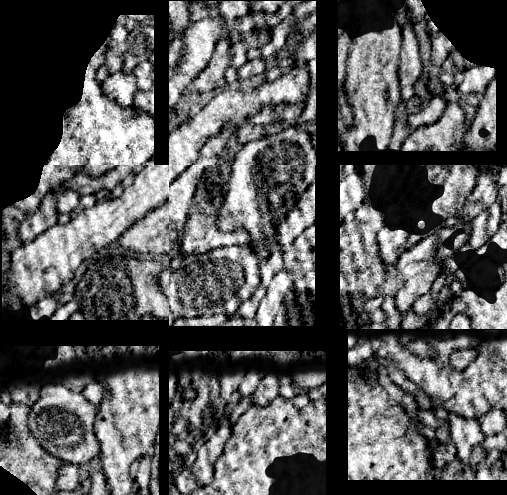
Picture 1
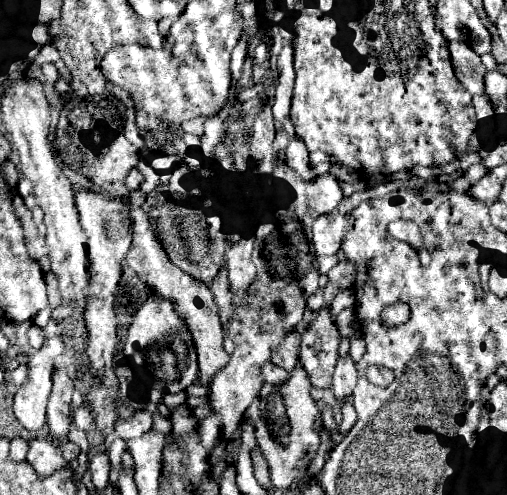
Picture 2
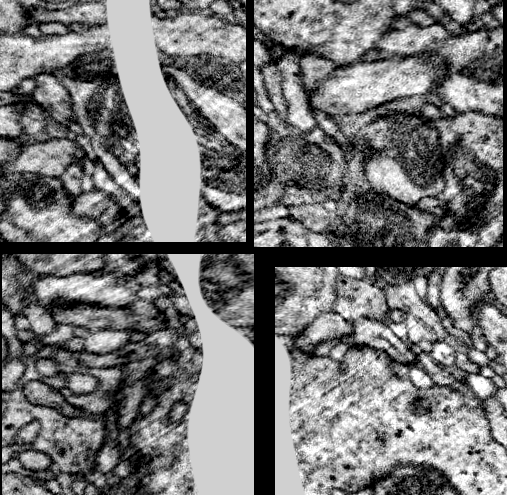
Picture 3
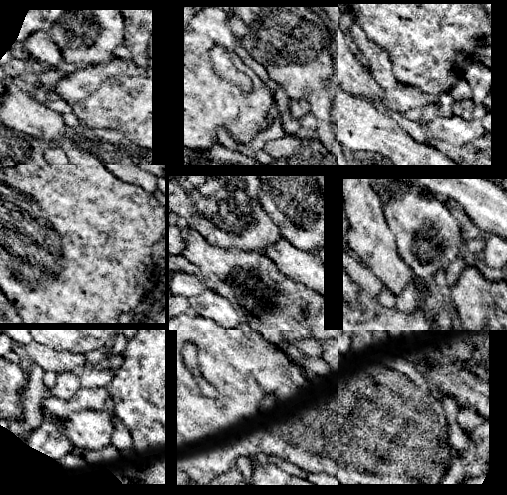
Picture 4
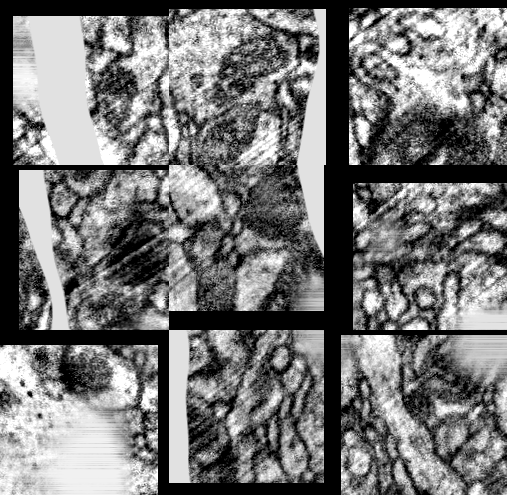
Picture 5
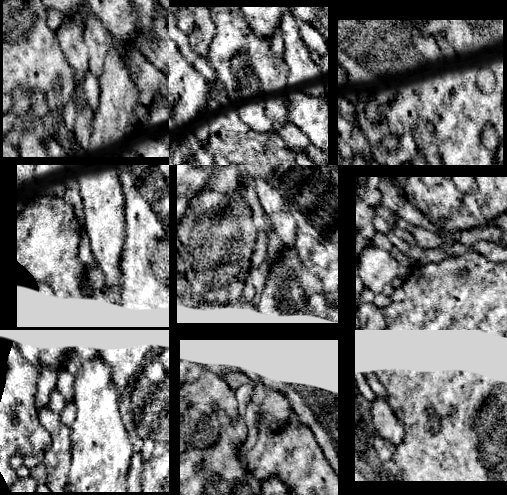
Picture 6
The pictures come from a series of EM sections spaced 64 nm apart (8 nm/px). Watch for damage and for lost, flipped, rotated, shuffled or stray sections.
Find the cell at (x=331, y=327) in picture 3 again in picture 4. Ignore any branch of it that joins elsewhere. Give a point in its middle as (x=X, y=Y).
(x=188, y=284)

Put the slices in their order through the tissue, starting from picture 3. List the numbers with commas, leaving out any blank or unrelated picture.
3, 5, 6, 1, 2, 4

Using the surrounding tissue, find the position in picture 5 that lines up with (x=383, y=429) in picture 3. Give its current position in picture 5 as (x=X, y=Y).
(x=36, y=424)

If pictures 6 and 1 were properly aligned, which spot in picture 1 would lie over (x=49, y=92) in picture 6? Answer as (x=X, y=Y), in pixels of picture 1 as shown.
(x=249, y=29)

